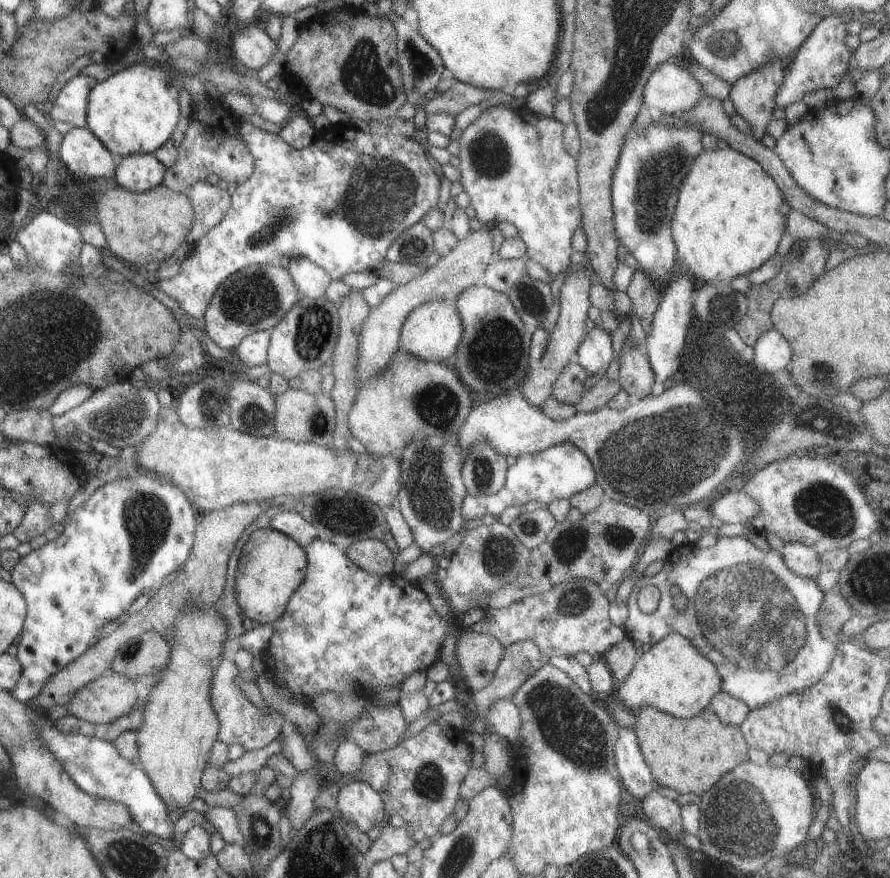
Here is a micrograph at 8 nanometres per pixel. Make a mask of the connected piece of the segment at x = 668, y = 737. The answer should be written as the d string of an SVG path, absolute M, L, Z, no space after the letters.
M652 707L641 708L635 715L633 728L654 782L660 787L677 790L680 795L689 792L701 795L724 774L749 760L750 748L739 725L725 725L707 708L689 719L676 718Z

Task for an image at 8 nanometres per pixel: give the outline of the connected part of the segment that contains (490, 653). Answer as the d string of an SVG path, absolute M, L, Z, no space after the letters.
M466 628L457 638L455 658L468 686L475 692L488 686L503 657L505 648L490 635Z

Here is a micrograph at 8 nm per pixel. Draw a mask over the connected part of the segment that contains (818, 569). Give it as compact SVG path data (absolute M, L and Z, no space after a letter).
M785 543L782 552L779 552L786 566L797 575L815 579L824 572L819 554L802 543Z

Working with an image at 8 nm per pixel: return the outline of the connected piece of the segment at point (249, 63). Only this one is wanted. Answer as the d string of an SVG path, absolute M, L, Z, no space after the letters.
M255 25L245 26L232 36L232 59L251 70L259 71L271 61L278 50L277 42L265 30Z

